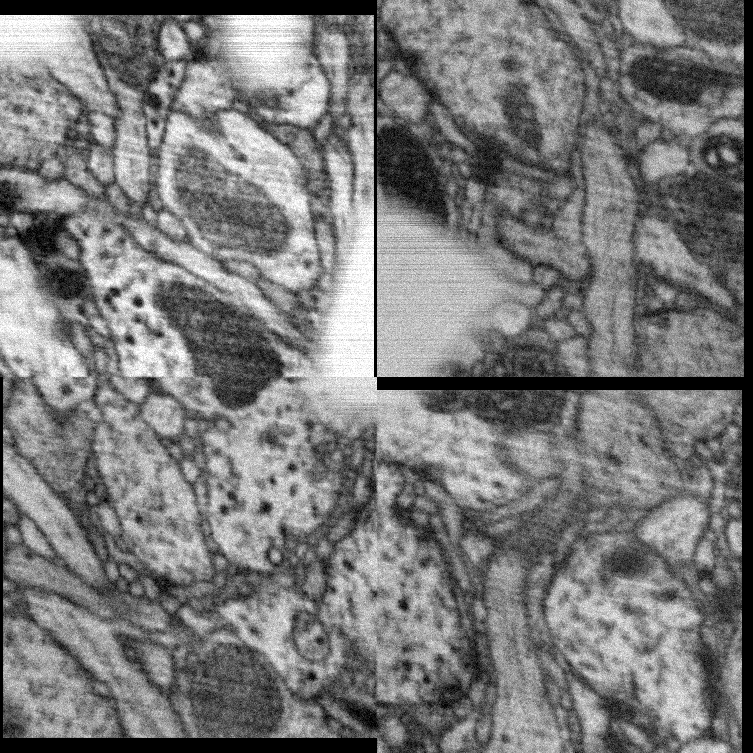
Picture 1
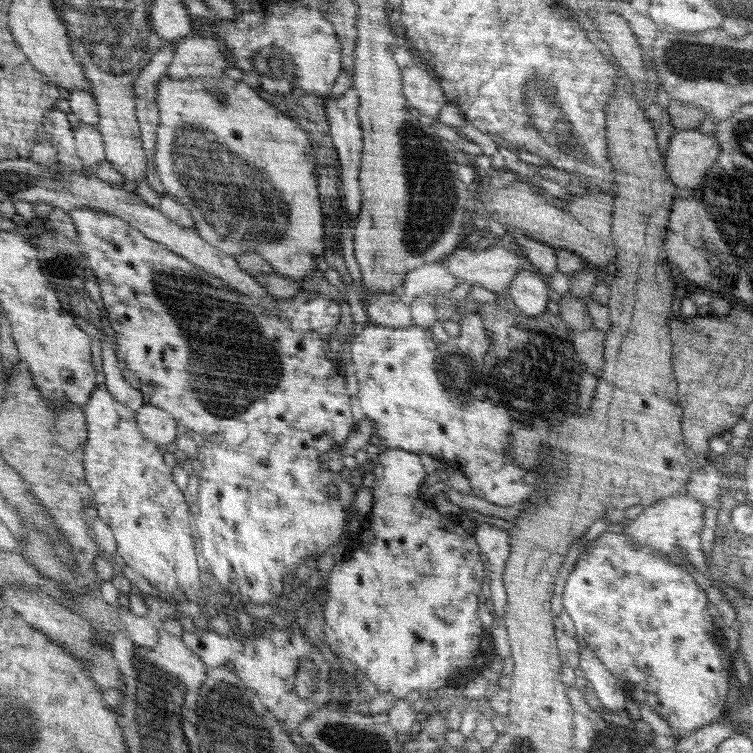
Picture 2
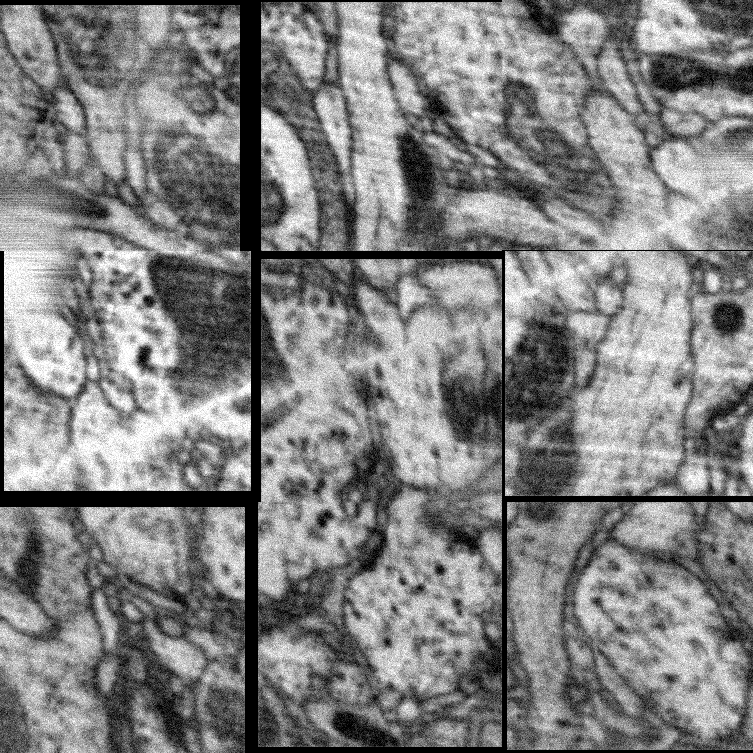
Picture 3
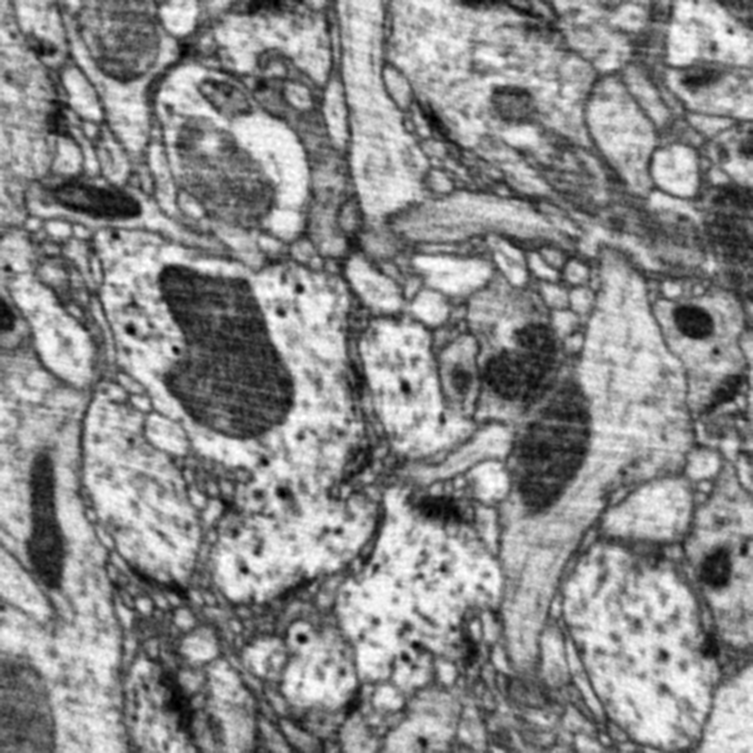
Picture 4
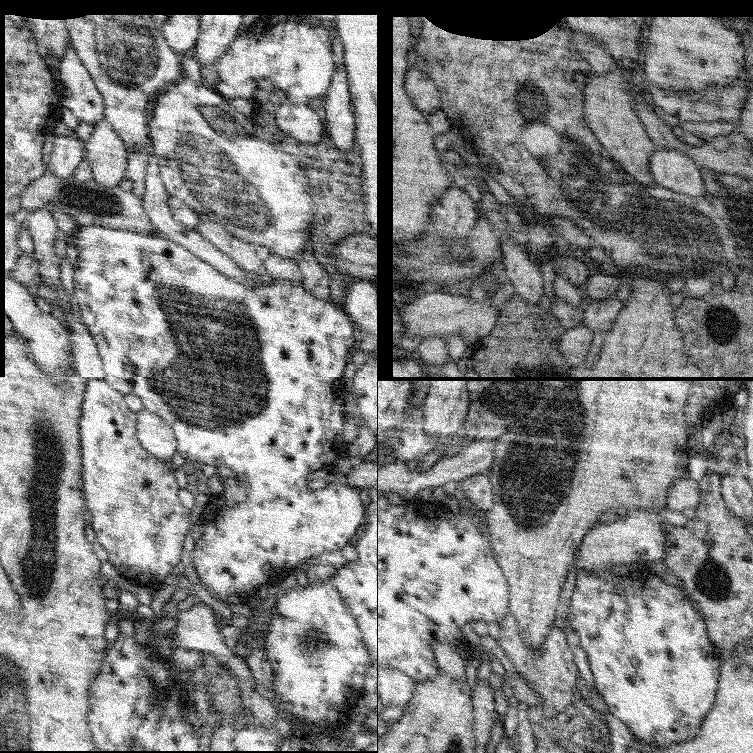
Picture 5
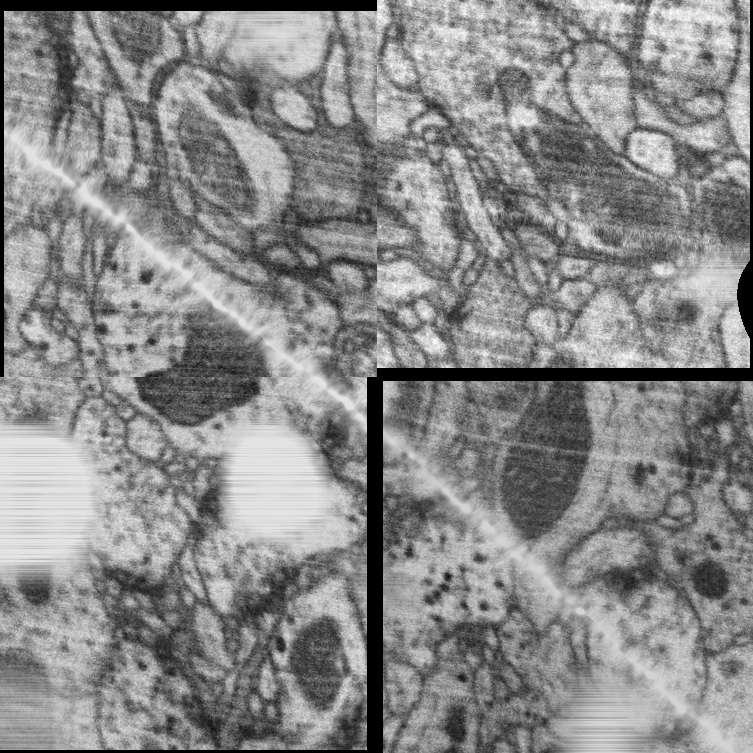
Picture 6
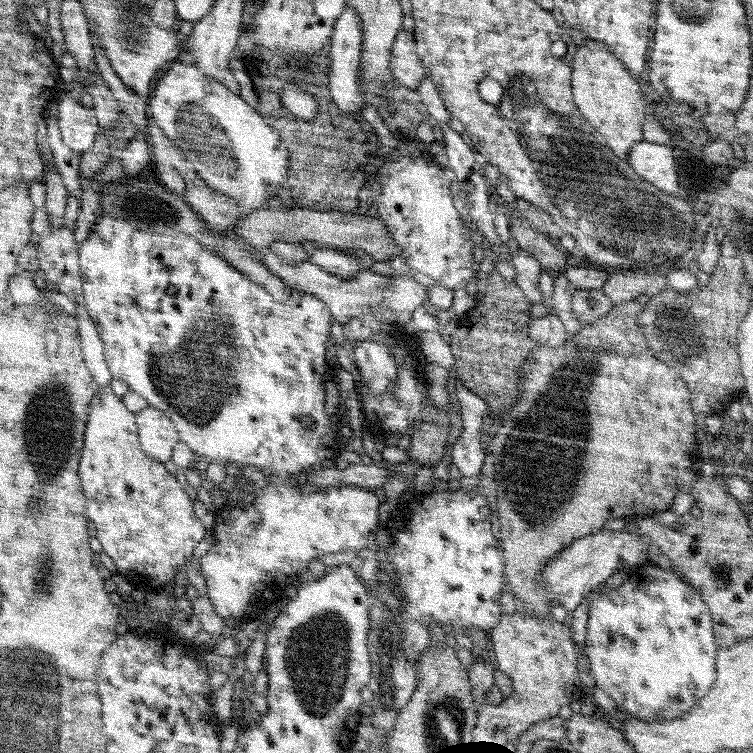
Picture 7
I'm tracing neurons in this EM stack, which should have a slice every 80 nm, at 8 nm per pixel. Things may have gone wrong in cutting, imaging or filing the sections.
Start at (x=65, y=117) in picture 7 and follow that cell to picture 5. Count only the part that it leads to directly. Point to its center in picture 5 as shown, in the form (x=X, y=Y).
(x=67, y=153)

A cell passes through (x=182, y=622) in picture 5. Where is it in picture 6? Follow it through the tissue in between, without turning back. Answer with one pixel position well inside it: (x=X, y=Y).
(x=208, y=627)

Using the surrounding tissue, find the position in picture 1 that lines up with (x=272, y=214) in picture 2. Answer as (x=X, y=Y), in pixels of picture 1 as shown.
(x=264, y=223)

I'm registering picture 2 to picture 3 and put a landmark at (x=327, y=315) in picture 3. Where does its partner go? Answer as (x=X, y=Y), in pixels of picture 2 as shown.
(x=319, y=310)

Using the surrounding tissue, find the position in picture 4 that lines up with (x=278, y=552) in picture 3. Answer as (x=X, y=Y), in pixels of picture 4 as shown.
(x=270, y=565)

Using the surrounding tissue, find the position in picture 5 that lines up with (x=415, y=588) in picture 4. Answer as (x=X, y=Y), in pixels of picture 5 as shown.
(x=413, y=586)

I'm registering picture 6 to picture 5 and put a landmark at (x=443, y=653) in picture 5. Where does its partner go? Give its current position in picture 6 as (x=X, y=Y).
(x=449, y=652)

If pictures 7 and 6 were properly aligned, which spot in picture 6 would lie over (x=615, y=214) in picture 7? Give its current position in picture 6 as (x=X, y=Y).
(x=604, y=202)

